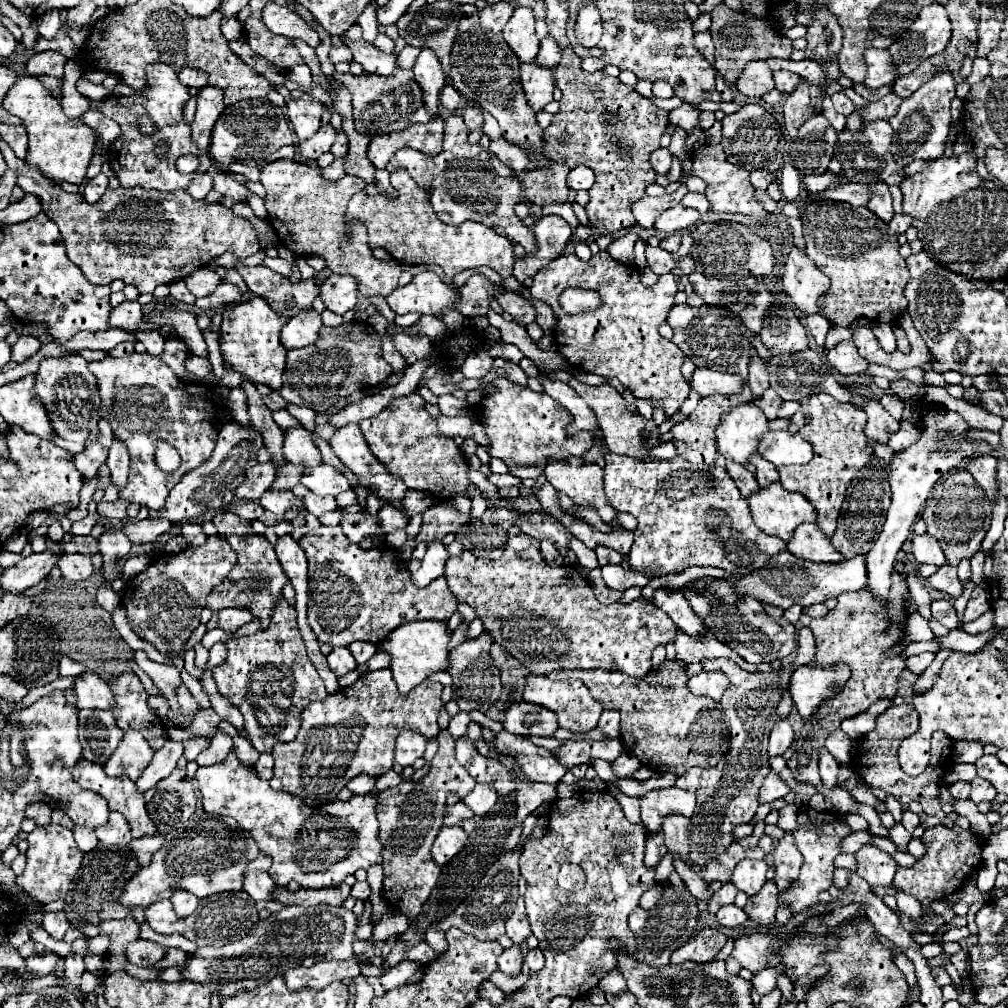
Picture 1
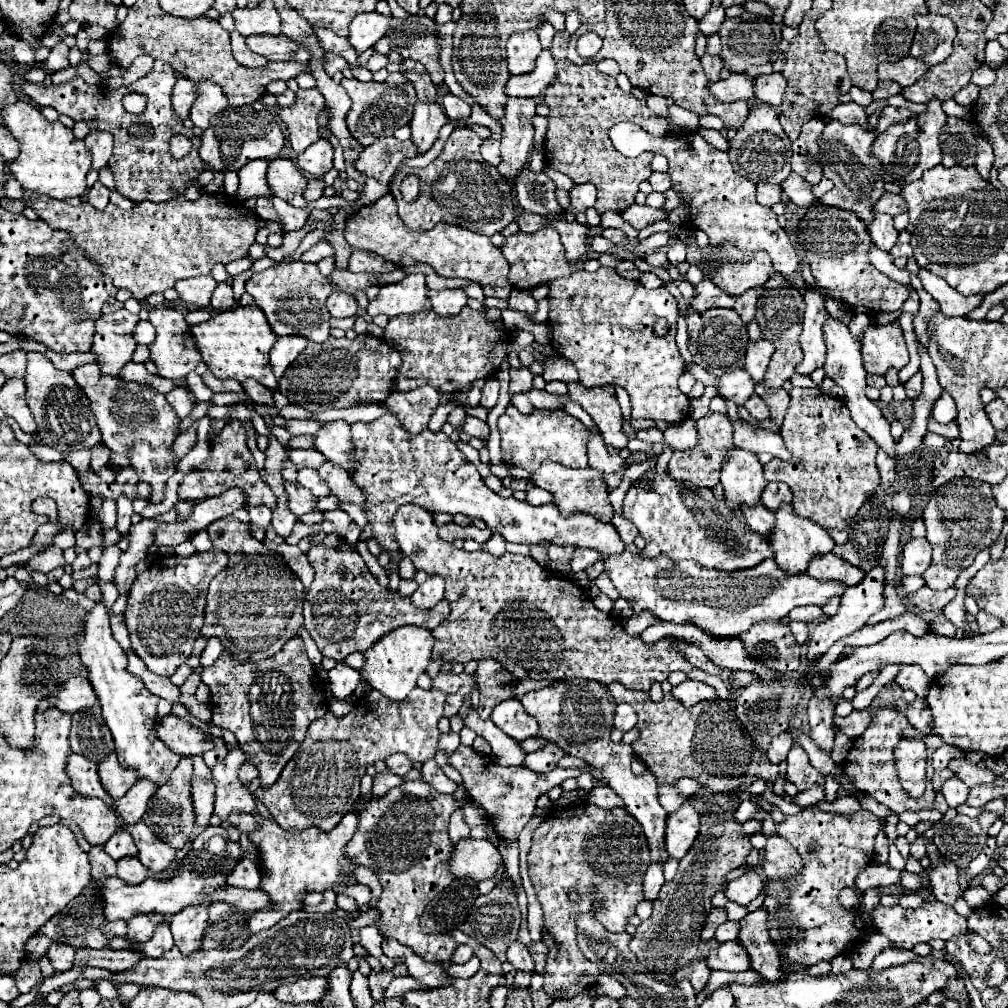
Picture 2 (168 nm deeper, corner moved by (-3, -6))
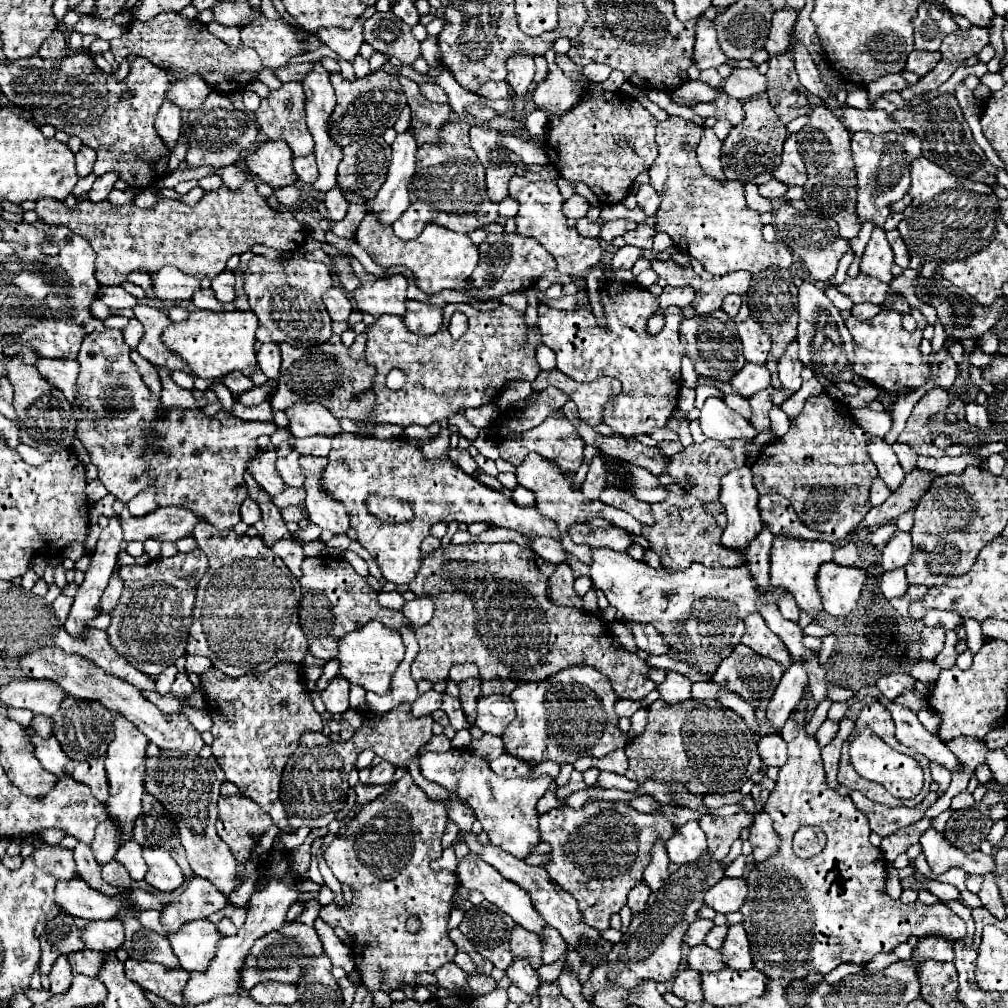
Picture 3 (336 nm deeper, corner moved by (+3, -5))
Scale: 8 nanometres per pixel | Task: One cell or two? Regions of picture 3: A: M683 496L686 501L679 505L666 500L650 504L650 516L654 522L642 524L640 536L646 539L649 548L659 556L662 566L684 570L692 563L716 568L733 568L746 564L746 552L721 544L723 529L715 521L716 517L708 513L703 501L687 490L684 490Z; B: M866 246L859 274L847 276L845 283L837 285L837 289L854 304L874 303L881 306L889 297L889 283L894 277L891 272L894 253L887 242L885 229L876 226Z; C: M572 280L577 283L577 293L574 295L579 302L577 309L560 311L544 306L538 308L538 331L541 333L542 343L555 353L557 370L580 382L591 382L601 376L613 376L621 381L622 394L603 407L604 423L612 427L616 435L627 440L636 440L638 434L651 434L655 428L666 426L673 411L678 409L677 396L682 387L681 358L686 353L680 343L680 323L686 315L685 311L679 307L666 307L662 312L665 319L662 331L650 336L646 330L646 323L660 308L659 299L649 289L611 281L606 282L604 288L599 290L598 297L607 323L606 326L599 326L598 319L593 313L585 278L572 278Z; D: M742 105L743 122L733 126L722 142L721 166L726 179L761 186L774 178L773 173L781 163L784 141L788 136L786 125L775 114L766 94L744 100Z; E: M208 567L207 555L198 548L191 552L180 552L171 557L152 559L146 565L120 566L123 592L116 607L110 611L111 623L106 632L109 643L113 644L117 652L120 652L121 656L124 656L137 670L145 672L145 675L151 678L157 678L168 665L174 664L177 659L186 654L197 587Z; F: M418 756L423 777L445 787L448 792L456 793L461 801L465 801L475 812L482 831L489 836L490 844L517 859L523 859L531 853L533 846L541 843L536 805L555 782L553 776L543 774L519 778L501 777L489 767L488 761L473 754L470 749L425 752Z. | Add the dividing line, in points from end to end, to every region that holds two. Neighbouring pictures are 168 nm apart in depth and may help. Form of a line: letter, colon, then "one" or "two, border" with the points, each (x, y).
A: one
B: two, border (860, 272), (866, 272), (888, 283)
C: one
D: one
E: one
F: one

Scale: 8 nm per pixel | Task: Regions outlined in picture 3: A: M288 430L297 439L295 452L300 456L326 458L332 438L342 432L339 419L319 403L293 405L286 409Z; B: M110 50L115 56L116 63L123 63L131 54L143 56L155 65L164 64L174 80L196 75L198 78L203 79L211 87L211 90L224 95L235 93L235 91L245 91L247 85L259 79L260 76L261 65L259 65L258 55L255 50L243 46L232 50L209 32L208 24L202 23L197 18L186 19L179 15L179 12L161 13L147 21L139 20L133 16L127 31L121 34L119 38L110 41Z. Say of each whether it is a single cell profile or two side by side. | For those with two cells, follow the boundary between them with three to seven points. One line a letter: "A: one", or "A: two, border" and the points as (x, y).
A: two, border (331, 438), (323, 435), (314, 435), (297, 439)
B: one

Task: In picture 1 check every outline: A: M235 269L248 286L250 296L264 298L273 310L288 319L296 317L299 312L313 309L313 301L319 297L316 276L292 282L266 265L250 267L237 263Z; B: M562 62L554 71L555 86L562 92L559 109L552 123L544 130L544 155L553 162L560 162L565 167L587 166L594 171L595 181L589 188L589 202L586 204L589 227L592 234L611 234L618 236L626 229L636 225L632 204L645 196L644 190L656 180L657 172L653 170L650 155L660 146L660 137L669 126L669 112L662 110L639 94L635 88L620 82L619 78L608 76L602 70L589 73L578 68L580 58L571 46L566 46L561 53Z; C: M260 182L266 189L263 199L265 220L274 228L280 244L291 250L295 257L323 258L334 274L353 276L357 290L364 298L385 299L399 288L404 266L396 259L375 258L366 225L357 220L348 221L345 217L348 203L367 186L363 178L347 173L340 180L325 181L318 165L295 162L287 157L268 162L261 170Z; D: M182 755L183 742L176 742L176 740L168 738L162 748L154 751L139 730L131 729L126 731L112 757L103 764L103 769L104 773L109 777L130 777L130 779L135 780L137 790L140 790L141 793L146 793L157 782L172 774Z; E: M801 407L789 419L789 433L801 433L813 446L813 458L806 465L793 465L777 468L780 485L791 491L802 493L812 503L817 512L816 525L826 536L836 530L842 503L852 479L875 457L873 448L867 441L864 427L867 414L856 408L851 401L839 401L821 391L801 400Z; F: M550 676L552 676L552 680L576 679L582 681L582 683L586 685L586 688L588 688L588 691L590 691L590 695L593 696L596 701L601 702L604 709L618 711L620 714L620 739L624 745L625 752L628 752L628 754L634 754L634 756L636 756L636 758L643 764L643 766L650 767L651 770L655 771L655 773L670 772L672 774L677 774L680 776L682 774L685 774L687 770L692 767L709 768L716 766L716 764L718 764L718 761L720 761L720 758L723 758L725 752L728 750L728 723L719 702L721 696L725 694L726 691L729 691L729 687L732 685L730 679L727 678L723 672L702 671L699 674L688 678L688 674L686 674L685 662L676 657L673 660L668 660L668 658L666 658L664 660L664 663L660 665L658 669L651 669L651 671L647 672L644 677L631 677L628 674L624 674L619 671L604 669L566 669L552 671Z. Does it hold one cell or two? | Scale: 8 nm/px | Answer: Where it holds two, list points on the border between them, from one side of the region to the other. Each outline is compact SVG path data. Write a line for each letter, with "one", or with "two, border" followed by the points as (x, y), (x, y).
A: one
B: one
C: one
D: two, border (155, 751), (147, 766), (135, 781)
E: one
F: two, border (689, 678), (687, 680), (687, 687), (694, 694), (706, 695), (718, 702)

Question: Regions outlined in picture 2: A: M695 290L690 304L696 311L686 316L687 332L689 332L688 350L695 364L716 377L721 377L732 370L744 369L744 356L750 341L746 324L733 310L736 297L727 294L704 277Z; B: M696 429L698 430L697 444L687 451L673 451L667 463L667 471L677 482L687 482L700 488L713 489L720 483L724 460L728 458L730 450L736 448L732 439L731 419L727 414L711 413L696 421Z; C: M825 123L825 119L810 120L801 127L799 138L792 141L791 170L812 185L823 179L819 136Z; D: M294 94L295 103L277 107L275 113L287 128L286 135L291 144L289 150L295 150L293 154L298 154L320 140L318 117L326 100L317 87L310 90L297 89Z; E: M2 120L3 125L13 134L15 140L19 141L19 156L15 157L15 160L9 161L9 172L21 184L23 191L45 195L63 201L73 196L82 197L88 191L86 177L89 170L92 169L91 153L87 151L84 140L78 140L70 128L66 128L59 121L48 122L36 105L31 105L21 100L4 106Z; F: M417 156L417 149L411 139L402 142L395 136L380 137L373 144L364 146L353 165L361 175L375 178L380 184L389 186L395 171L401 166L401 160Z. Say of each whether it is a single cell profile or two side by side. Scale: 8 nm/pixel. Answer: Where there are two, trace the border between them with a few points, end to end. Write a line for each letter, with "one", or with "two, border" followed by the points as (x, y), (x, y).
A: two, border (732, 309), (717, 306), (704, 311), (696, 311)
B: one
C: one
D: one
E: one
F: one

